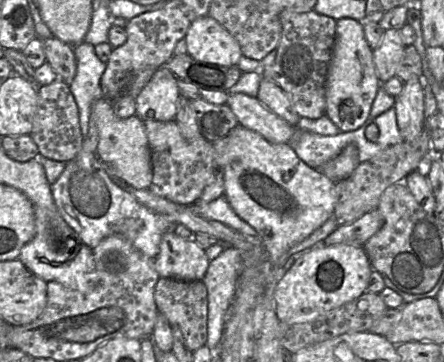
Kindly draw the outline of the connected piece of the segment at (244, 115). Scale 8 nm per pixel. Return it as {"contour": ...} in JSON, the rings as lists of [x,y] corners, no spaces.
{"contour":[[[243,93],[229,94],[226,104],[240,125],[259,133],[268,142],[289,144],[297,127],[269,110],[256,98]]]}

